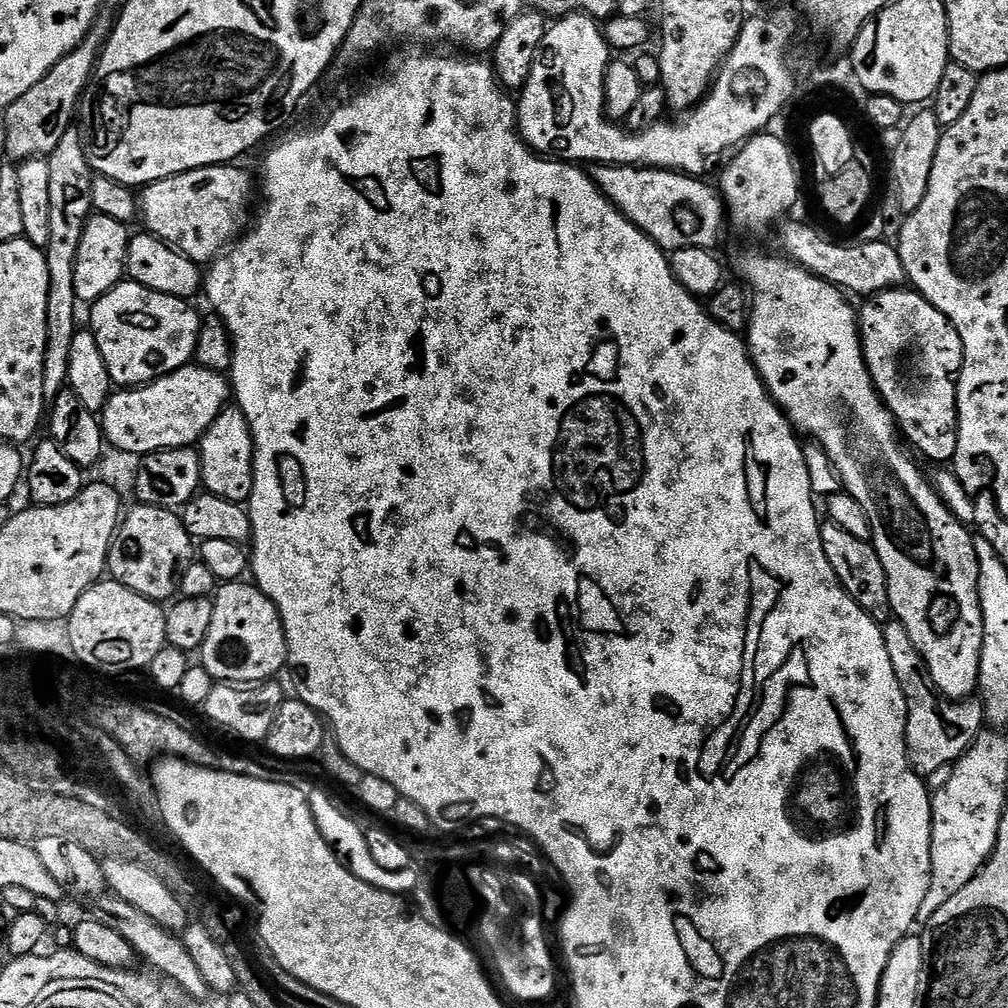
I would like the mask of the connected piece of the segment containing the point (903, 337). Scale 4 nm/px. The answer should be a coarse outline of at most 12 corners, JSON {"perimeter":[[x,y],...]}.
{"perimeter":[[903,287],[859,305],[864,360],[903,439],[958,446],[962,338]]}

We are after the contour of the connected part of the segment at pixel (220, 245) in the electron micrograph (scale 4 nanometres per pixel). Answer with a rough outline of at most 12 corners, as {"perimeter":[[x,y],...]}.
{"perimeter":[[235,163],[147,185],[138,216],[195,264],[245,231],[253,173]]}

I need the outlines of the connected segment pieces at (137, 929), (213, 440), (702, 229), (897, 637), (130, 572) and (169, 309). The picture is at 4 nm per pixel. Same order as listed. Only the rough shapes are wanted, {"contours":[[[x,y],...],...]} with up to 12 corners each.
{"contours":[[[104,894],[95,920],[190,999],[209,999],[179,935],[120,896]],[[223,408],[198,441],[203,491],[247,505],[254,442]],[[596,164],[602,194],[665,254],[719,249],[704,178]],[[883,625],[908,707],[908,763],[955,764],[985,731],[981,701],[946,699],[906,626]],[[173,509],[123,513],[107,575],[171,601],[194,541]],[[121,282],[91,305],[116,386],[194,357],[201,313]]]}

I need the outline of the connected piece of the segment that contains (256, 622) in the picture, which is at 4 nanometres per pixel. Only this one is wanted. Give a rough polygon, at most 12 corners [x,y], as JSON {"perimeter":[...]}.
{"perimeter":[[221,583],[198,653],[213,681],[279,677],[288,643],[276,603]]}

